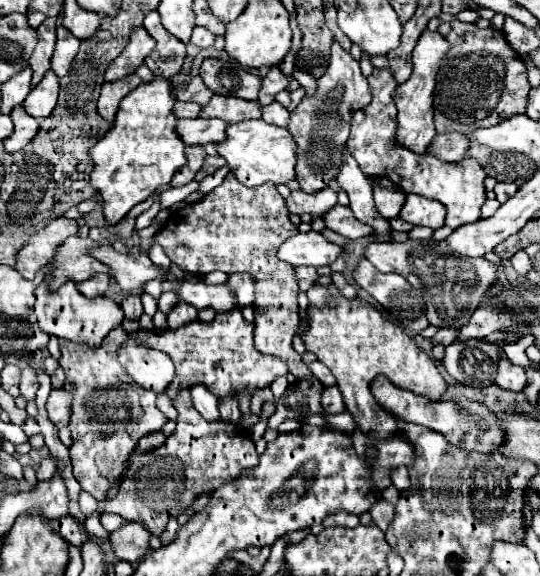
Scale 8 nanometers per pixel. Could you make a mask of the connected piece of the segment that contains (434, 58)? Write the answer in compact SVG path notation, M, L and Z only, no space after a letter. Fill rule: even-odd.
M423 30L415 50L413 50L413 74L407 82L403 82L397 88L397 96L393 96L395 106L399 110L397 114L397 142L401 142L403 146L407 146L409 150L423 154L429 146L429 142L435 136L435 126L433 126L433 92L435 92L435 84L437 84L437 72L439 72L439 64L445 58L449 50L449 42L439 34L439 32L431 32L431 30Z

